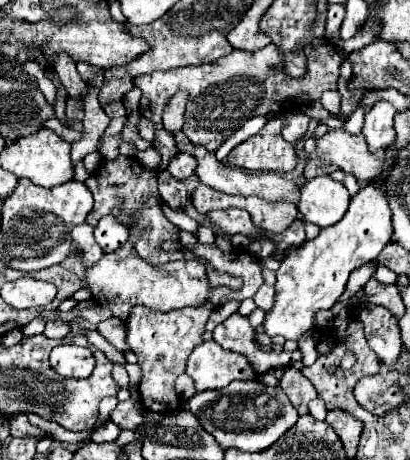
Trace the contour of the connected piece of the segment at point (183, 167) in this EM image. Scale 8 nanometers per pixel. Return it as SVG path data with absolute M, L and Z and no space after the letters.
M177 154L177 156L173 156L169 160L167 172L171 172L171 176L177 178L177 180L187 180L193 174L195 164L197 162L195 162L195 158L191 154Z

